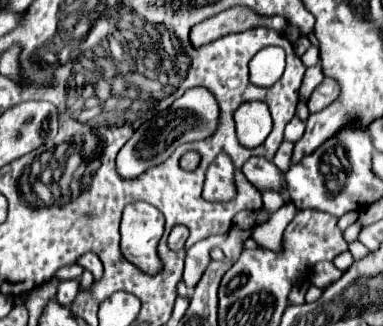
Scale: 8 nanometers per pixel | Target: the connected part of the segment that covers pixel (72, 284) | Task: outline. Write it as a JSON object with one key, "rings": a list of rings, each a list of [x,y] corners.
{"rings":[[[72,279],[72,281],[62,281],[60,287],[58,287],[58,295],[56,295],[56,301],[60,305],[70,305],[74,299],[76,299],[76,293],[80,291],[80,281],[78,279]]]}

